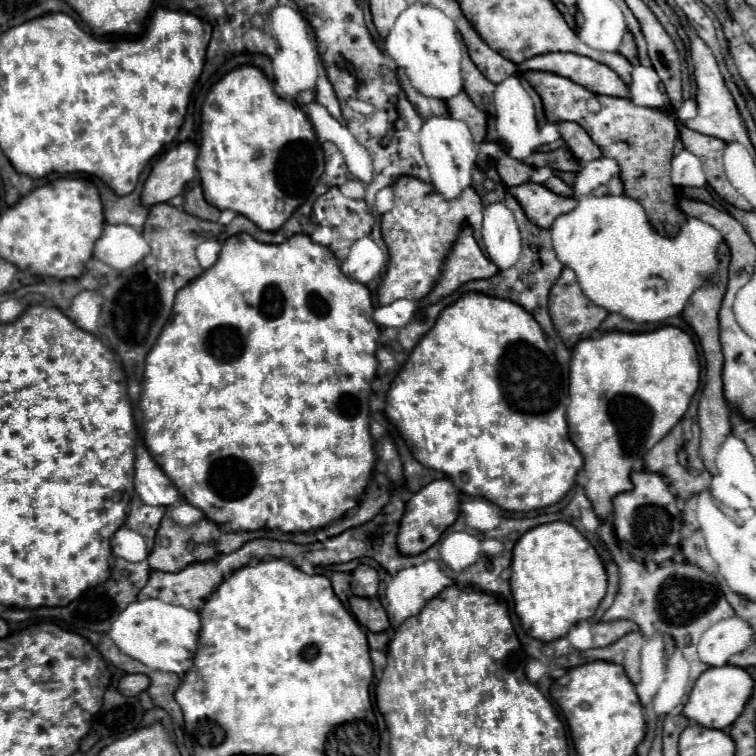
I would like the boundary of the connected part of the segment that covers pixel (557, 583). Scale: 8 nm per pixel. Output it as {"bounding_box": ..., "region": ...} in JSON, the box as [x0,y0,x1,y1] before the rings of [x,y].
{"bounding_box":[510,521,606,641],"region":[[[564,521],[538,525],[526,531],[514,545],[510,571],[510,589],[514,597],[516,615],[520,617],[520,625],[530,637],[540,641],[560,639],[568,633],[572,625],[590,619],[606,593],[606,571],[602,559],[598,557],[596,549],[580,535],[580,531]]]}

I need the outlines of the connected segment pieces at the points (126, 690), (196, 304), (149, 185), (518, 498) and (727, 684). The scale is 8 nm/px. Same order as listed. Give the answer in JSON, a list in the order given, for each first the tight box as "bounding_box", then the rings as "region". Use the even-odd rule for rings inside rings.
[{"bounding_box":[118,675,150,697],"region":[[[124,675],[118,683],[118,691],[126,697],[134,697],[140,691],[146,691],[150,685],[150,679],[146,675]]]},{"bounding_box":[139,233,380,533],"region":[[[238,233],[228,237],[222,243],[218,261],[176,293],[172,317],[164,325],[160,337],[156,339],[156,345],[150,349],[146,357],[144,391],[139,402],[143,417],[144,445],[148,447],[154,461],[164,469],[164,473],[176,485],[176,489],[180,489],[182,499],[204,511],[204,515],[210,521],[218,525],[226,523],[234,527],[234,531],[254,531],[262,527],[270,527],[270,530],[279,529],[284,533],[312,531],[326,527],[328,517],[340,519],[344,511],[354,509],[360,501],[358,497],[364,493],[364,487],[368,485],[376,461],[374,441],[370,437],[370,425],[368,425],[370,423],[368,397],[372,393],[370,383],[378,367],[376,349],[378,349],[380,328],[372,321],[372,311],[374,307],[368,287],[344,277],[334,253],[328,247],[314,243],[308,235],[304,233],[292,235],[288,241],[280,245],[260,243],[252,239],[248,233]],[[236,357],[240,357],[240,369],[236,369],[236,377],[228,377],[228,373],[232,373],[232,361],[236,361]],[[224,385],[228,385],[228,413],[220,417],[220,393],[224,393]],[[328,389],[334,389],[336,415],[342,415],[342,419],[322,419],[324,415],[328,415]],[[328,493],[336,493],[336,513],[328,513]]]},{"bounding_box":[140,141,198,205],"region":[[[190,141],[178,143],[176,147],[160,155],[160,159],[154,163],[144,183],[140,197],[142,205],[164,203],[180,195],[186,183],[196,173],[196,157],[198,157],[198,147]]]},{"bounding_box":[384,293,582,511],"region":[[[464,293],[454,305],[446,307],[440,313],[436,325],[420,339],[420,343],[410,353],[406,365],[398,371],[396,379],[390,385],[390,391],[386,395],[384,413],[388,417],[388,421],[398,427],[398,431],[404,437],[406,445],[410,447],[412,455],[424,467],[442,471],[456,485],[458,491],[472,495],[472,497],[484,497],[506,511],[534,511],[534,509],[542,509],[542,507],[558,503],[568,493],[568,489],[574,485],[576,473],[582,467],[582,455],[568,439],[566,403],[564,401],[566,401],[566,391],[560,381],[560,367],[554,359],[554,353],[550,351],[550,347],[546,343],[546,337],[544,337],[540,325],[536,323],[536,319],[512,301],[504,301],[498,297],[484,297],[480,293]]]},{"bounding_box":[682,665,752,729],"region":[[[732,665],[710,667],[696,679],[694,689],[692,689],[682,713],[690,721],[696,721],[708,729],[726,729],[742,713],[750,695],[752,695],[752,677],[748,677],[746,669],[732,667]]]}]

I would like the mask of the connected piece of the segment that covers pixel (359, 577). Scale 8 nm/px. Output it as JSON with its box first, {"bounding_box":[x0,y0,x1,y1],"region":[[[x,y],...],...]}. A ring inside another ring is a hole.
{"bounding_box":[352,565,378,597],"region":[[[360,565],[354,573],[352,573],[354,585],[360,587],[364,597],[374,597],[378,593],[378,573],[368,567],[368,565]]]}

